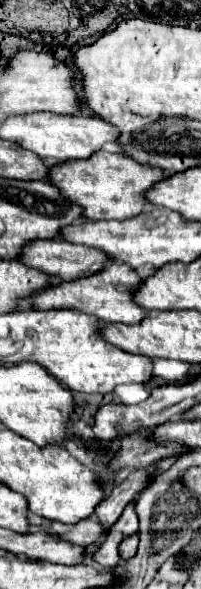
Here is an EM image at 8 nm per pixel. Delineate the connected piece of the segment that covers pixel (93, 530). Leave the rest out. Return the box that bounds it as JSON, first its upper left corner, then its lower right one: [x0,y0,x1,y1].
[46,518,102,546]

